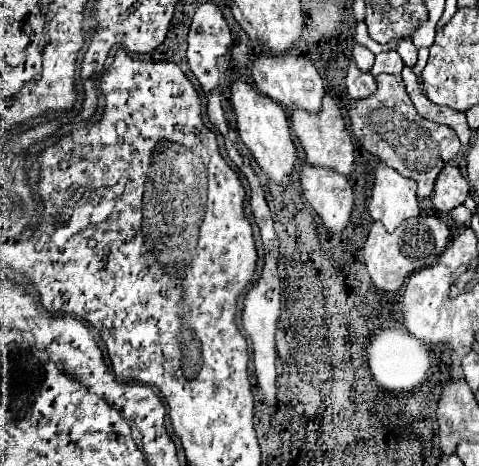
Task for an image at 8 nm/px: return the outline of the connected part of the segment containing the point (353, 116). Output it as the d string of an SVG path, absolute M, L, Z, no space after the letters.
M382 73L376 77L376 83L376 95L350 101L348 115L352 121L352 131L366 151L388 163L398 173L412 177L418 183L418 199L422 201L432 193L442 167L458 153L460 141L450 127L426 121L416 113L400 75Z

